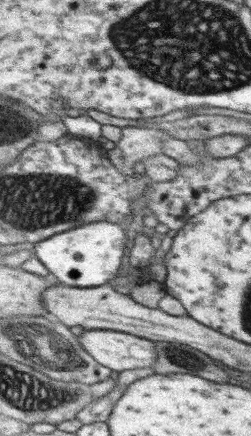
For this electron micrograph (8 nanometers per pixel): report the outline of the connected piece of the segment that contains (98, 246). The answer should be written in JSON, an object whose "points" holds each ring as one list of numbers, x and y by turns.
{"points":[[108,221,84,224,76,229,56,234,34,246,33,253,52,272,59,283,78,288,108,285,110,280,123,278,120,273,128,240,132,234,118,223]]}

